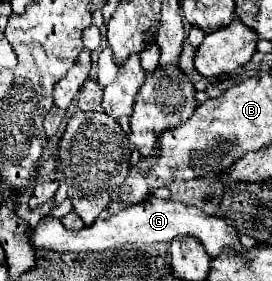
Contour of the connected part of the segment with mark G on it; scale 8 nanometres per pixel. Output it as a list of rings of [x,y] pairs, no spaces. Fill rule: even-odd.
[[[156,196],[148,198],[148,202],[142,202],[140,206],[124,208],[106,220],[98,218],[92,226],[86,226],[82,230],[68,230],[54,216],[44,216],[40,224],[34,230],[30,230],[32,246],[50,252],[100,252],[100,250],[110,250],[112,246],[118,244],[170,242],[176,236],[196,236],[198,240],[202,240],[208,256],[212,258],[218,256],[224,248],[244,250],[238,242],[238,232],[232,226],[228,226],[224,220],[210,216],[196,206],[188,206],[174,200],[160,200]]]

